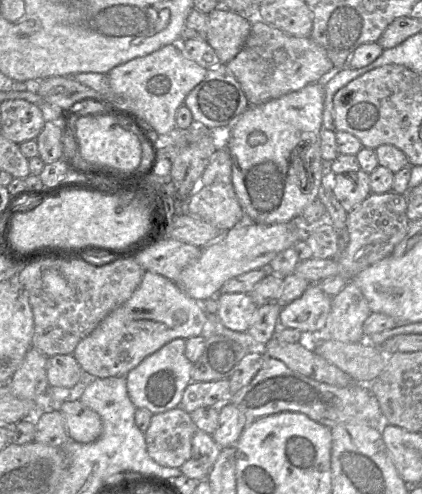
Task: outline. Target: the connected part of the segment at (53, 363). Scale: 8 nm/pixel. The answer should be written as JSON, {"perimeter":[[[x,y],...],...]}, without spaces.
{"perimeter":[[[56,355],[48,357],[47,379],[51,388],[73,388],[84,380],[84,372],[70,355]]]}

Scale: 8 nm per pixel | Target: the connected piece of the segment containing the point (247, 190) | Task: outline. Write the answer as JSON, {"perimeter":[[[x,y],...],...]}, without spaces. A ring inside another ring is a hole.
{"perimeter":[[[323,81],[314,82],[298,91],[249,106],[231,126],[227,149],[232,159],[232,184],[249,221],[270,225],[299,220],[304,209],[318,198],[324,177],[320,150],[323,102]]]}

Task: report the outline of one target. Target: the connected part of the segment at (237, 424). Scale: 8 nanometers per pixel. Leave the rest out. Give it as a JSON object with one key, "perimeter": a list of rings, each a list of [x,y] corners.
{"perimeter":[[[230,402],[222,403],[218,410],[219,424],[212,437],[220,448],[235,445],[250,420]]]}

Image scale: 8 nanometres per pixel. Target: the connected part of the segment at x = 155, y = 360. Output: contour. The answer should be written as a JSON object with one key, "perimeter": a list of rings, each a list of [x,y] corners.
{"perimeter":[[[174,339],[128,372],[126,375],[127,391],[136,408],[158,414],[179,407],[184,390],[192,381],[193,363],[186,357],[185,348],[185,339]]]}

